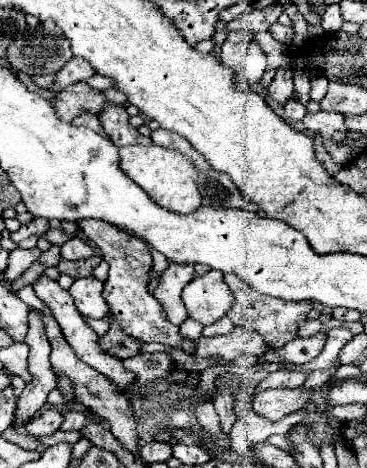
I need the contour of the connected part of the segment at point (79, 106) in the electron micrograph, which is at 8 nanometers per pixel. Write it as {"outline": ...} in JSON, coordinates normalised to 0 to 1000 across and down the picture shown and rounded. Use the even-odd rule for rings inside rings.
{"outline":[[[232,175],[199,179],[193,188],[177,188],[166,201],[155,201],[150,209],[150,231],[155,231],[155,248],[166,248],[172,261],[193,261],[204,248],[215,248],[215,239],[275,239],[281,222],[292,218],[292,209],[270,197],[253,192],[248,184],[237,184]]]}

